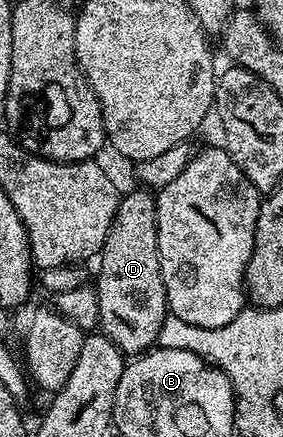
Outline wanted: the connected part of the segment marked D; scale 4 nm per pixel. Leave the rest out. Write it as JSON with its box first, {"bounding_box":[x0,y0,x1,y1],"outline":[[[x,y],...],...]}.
{"bounding_box":[93,189,169,357],"outline":[[[147,189],[138,190],[128,195],[126,192],[120,198],[113,225],[109,225],[103,249],[97,256],[99,276],[93,279],[99,296],[98,330],[127,357],[146,353],[156,346],[163,320],[169,314],[157,249],[155,195]]]}

